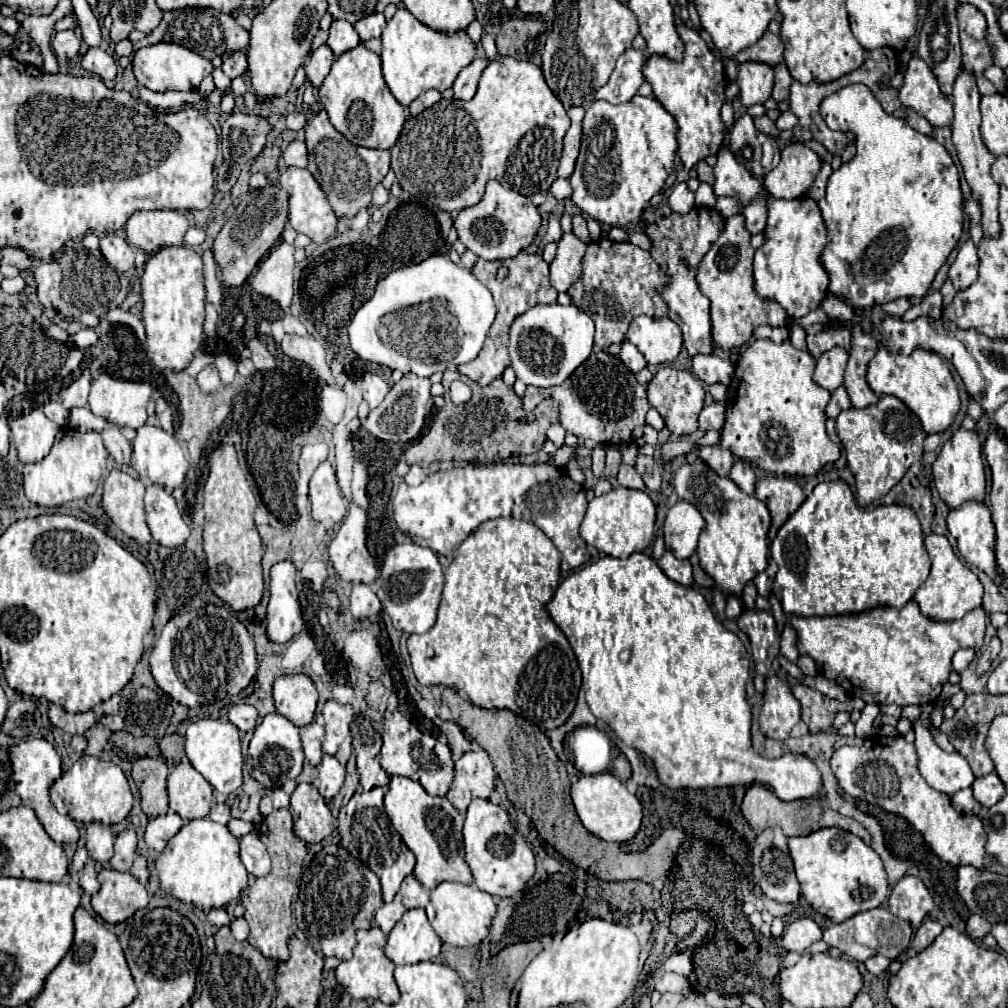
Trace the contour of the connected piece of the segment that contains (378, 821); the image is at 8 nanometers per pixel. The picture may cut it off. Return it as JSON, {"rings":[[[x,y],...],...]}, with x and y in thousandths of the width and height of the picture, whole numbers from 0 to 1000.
{"rings":[[[370,782],[366,786],[354,784],[346,794],[346,798],[342,798],[336,806],[336,827],[338,827],[338,839],[346,843],[348,849],[356,851],[364,861],[368,861],[378,873],[380,895],[388,895],[398,875],[402,873],[402,869],[410,867],[412,849],[400,837],[396,825],[390,823],[384,812],[384,806],[380,800],[382,788],[384,788],[384,782]]]}

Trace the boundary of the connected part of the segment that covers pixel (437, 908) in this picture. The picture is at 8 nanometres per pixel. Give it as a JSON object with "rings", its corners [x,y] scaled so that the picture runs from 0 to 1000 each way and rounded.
{"rings":[[[438,875],[428,885],[422,904],[430,923],[439,935],[449,938],[471,938],[485,927],[485,919],[491,909],[491,893],[487,887],[475,883],[471,877]]]}

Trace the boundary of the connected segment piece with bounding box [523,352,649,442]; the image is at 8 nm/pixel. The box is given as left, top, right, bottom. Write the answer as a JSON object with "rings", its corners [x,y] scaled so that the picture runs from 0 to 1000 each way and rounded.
{"rings":[[[586,351],[557,383],[531,385],[523,383],[519,393],[519,405],[529,407],[540,396],[540,393],[553,393],[557,403],[557,423],[574,433],[586,435],[590,438],[626,438],[628,427],[640,421],[640,411],[644,407],[640,385],[630,377],[630,371],[606,351]]]}

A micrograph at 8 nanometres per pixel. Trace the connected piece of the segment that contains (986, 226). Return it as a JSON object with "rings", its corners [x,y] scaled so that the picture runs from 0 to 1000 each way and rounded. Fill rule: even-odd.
{"rings":[[[953,69],[953,73],[947,79],[945,87],[945,109],[947,109],[947,119],[945,119],[945,143],[949,147],[949,155],[955,165],[955,173],[963,185],[963,190],[967,192],[967,198],[973,200],[975,206],[975,230],[977,234],[991,234],[991,220],[989,220],[989,198],[991,198],[991,185],[983,177],[983,161],[987,155],[977,147],[971,125],[973,125],[973,115],[971,115],[971,99],[973,93],[969,89],[969,79],[967,73],[959,73],[959,69]]]}

